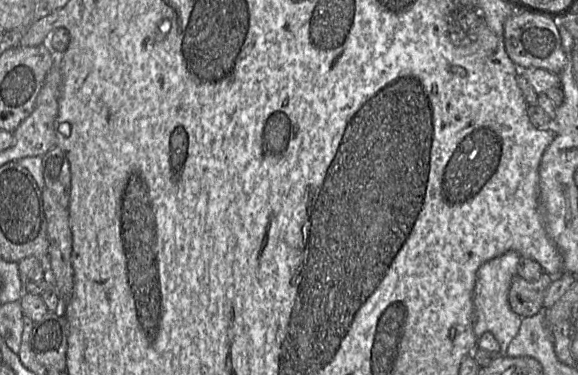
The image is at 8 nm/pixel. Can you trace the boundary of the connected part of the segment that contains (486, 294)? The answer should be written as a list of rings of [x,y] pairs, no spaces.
[[[508,251],[483,263],[476,274],[473,293],[473,330],[477,338],[485,332],[492,333],[500,345],[500,354],[506,352],[509,343],[518,333],[522,321],[522,318],[512,311],[508,302],[511,282],[515,276],[518,276],[519,259],[518,252]]]

